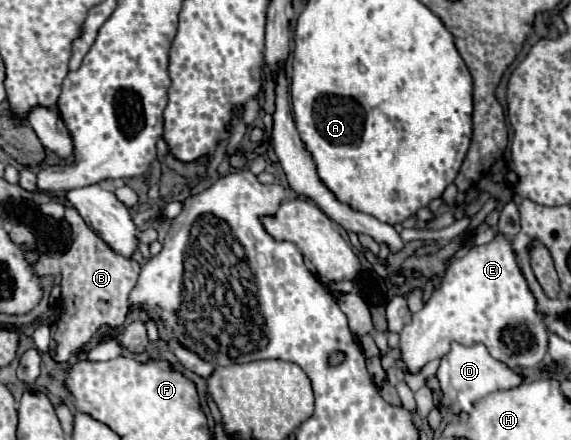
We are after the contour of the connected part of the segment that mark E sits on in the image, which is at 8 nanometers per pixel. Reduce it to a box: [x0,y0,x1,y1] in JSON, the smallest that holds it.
[399,230,549,372]

